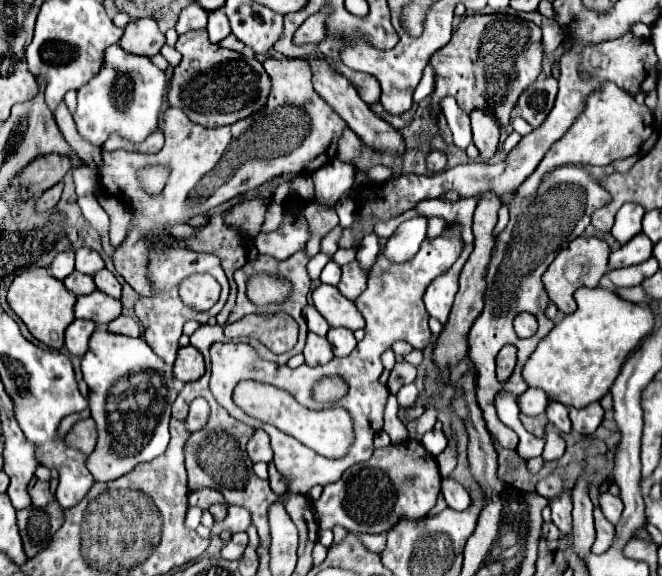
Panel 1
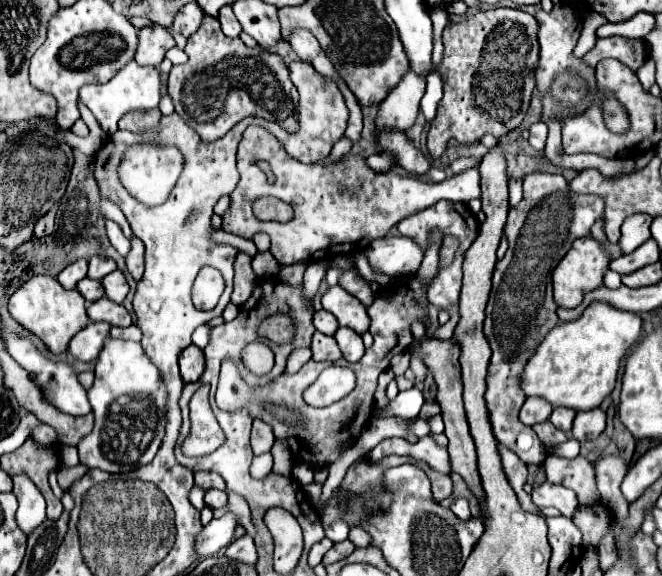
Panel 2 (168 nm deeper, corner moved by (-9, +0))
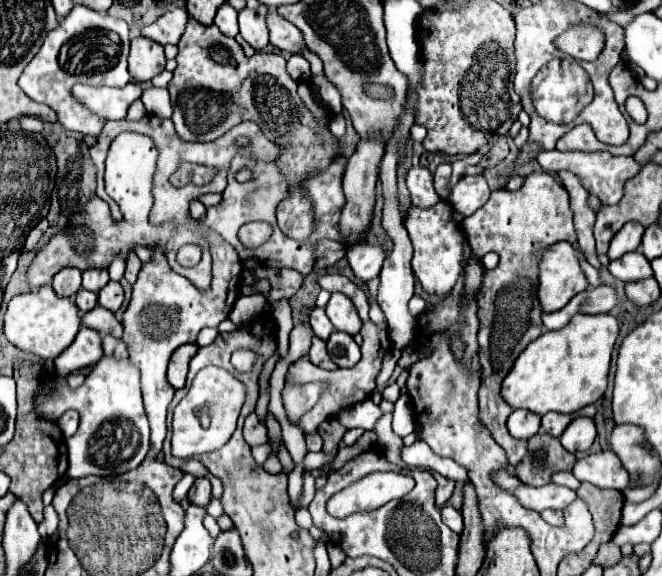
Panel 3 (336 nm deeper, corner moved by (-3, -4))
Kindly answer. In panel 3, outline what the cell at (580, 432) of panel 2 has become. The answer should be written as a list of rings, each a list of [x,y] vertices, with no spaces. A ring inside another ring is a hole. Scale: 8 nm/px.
[[[576,417],[566,431],[560,435],[560,443],[566,451],[588,451],[592,441],[596,439],[596,427],[590,417]]]

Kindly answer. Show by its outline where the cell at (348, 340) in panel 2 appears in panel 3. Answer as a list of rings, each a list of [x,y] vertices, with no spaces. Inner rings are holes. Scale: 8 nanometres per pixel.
[[[334,331],[328,339],[328,351],[338,367],[354,367],[360,361],[360,347],[352,335]]]

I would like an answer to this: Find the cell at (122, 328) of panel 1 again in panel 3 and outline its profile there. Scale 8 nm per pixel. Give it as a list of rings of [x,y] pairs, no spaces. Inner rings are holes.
[[[106,335],[102,339],[102,343],[104,343],[104,355],[112,355],[116,359],[126,359],[128,357],[128,351],[126,351],[126,345],[124,345],[122,339]]]

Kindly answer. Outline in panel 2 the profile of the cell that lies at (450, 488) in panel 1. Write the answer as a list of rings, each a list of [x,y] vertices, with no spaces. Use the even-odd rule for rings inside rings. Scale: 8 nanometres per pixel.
[[[460,497],[460,499],[454,499],[454,503],[450,505],[450,509],[460,517],[460,519],[470,519],[470,505],[468,505],[468,499]]]

